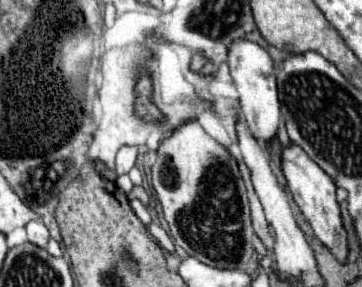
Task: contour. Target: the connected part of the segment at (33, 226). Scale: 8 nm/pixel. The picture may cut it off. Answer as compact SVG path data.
M32 220L26 224L26 232L28 232L28 240L36 246L42 246L46 248L48 240L50 240L50 234L48 234L48 228L40 222L40 220Z

